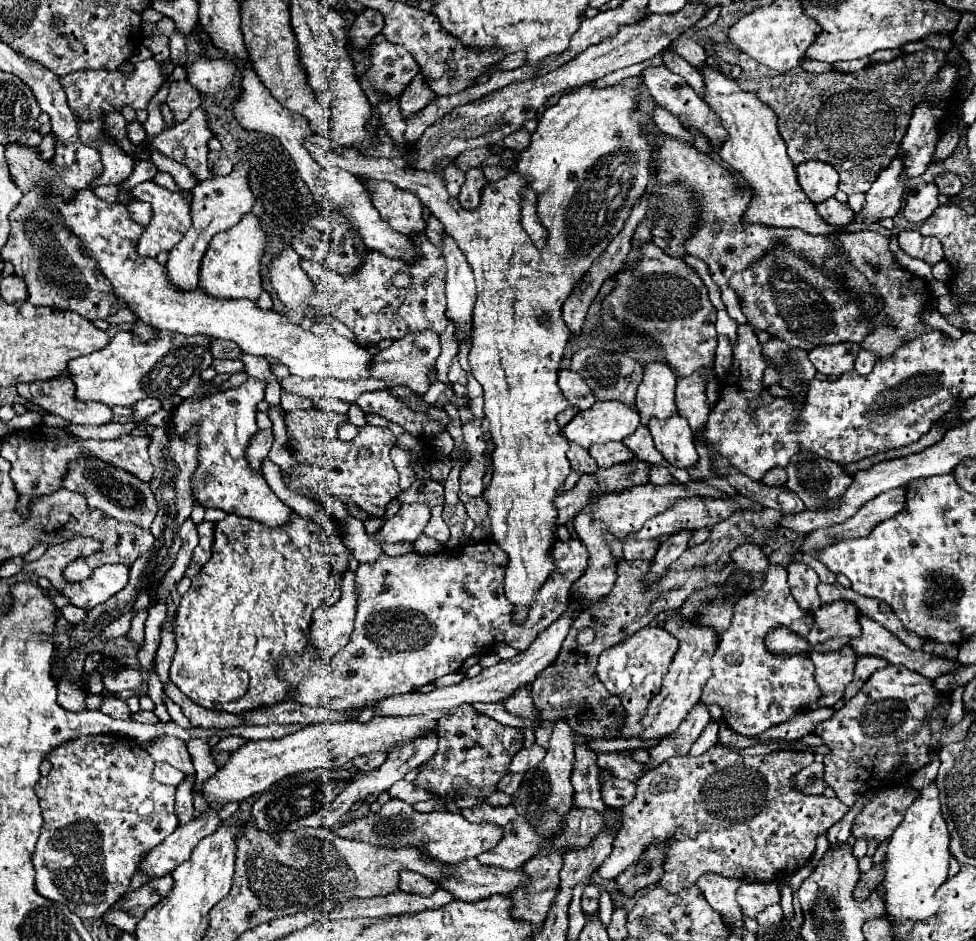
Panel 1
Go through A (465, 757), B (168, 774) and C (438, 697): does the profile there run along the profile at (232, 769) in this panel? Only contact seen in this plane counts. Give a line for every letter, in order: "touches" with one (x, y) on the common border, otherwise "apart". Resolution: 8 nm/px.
A: touches (441, 718)
B: apart
C: touches (412, 716)

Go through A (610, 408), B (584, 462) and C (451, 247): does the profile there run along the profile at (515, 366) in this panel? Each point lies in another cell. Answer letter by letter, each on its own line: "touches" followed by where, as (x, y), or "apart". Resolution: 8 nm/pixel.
A: touches (564, 436)
B: touches (568, 457)
C: touches (473, 277)

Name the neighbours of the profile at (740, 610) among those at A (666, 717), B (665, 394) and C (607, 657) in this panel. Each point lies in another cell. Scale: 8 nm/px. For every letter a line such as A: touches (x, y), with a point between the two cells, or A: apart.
A: touches (710, 669)
B: apart
C: apart

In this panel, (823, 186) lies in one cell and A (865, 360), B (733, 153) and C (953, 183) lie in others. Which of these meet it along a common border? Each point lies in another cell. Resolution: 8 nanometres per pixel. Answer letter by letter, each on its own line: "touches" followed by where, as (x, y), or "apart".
A: apart
B: touches (801, 187)
C: apart

